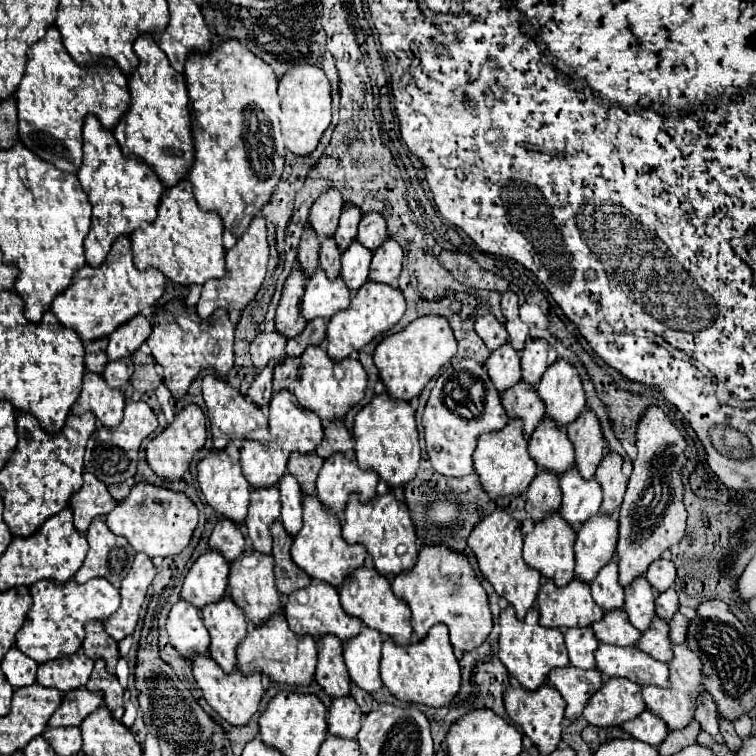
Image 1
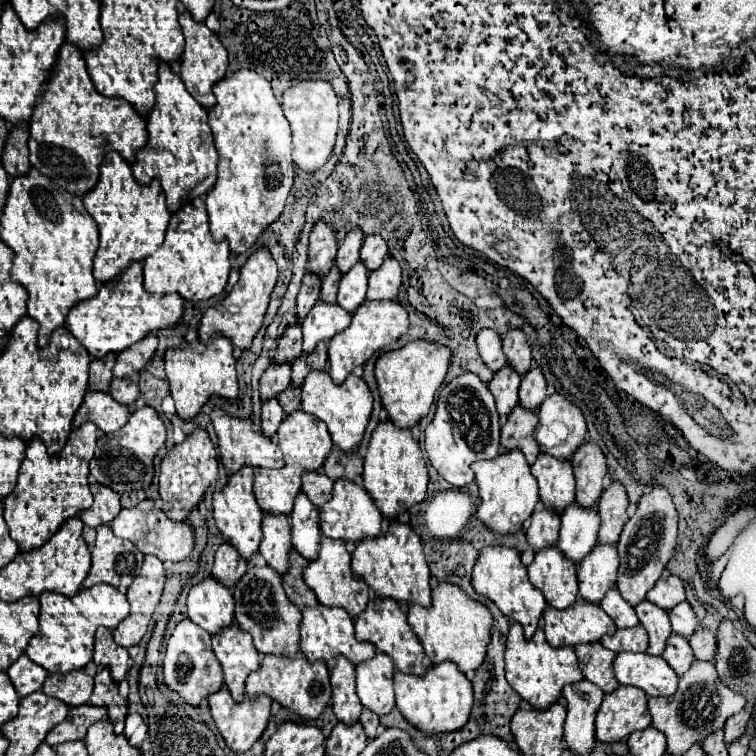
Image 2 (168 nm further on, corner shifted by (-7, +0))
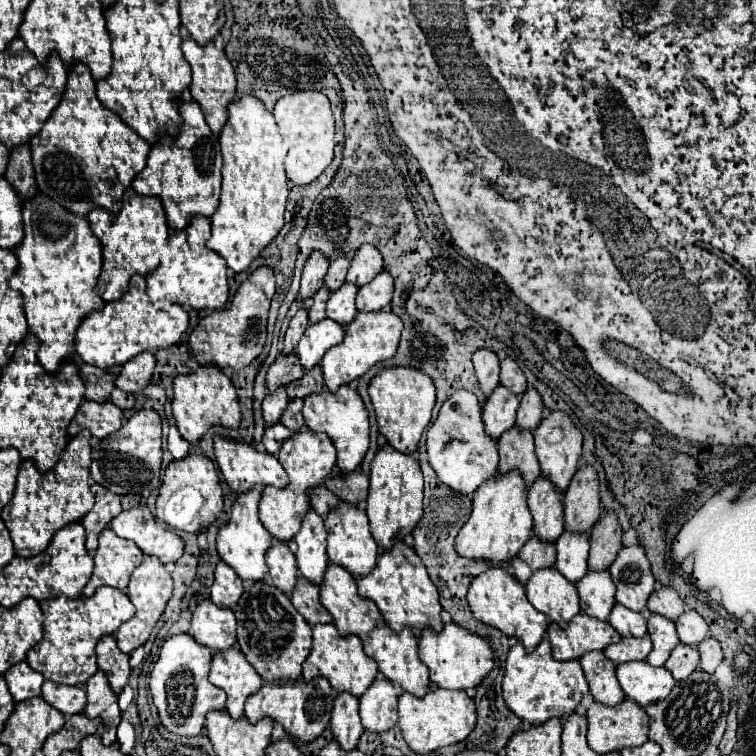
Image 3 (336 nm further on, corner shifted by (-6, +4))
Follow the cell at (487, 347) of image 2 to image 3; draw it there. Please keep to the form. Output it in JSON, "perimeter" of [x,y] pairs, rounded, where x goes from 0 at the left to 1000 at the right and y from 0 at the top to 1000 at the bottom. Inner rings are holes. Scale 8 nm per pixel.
{"perimeter":[[[635,460],[627,466],[627,489],[630,500],[646,524],[656,511],[659,511],[659,495],[661,495],[661,476],[653,463],[648,460]]]}

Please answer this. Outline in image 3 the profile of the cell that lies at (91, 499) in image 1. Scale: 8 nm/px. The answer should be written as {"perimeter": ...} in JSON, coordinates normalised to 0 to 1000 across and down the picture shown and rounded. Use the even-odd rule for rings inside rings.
{"perimeter":[[[122,640],[122,653],[127,656],[124,672],[108,685],[108,696],[114,698],[114,725],[122,733],[130,722],[130,706],[143,698],[146,688],[161,677],[159,656],[148,653],[143,646],[132,640]]]}

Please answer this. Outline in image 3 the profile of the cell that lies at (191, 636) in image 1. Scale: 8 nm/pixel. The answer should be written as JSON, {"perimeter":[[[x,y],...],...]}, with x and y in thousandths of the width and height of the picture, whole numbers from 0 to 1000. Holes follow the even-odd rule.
{"perimeter":[[[230,839],[214,849],[212,870],[198,889],[198,915],[212,942],[212,958],[238,976],[262,974],[270,963],[275,939],[296,937],[299,918],[275,899],[280,865],[270,852],[262,852],[251,839]]]}

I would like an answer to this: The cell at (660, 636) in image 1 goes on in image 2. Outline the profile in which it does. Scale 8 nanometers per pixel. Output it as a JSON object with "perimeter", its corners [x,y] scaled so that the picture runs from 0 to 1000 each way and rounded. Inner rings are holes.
{"perimeter":[[[888,839],[882,857],[877,862],[877,873],[893,886],[896,894],[901,894],[911,886],[919,868],[917,868],[917,860],[906,844],[901,844],[898,839]]]}

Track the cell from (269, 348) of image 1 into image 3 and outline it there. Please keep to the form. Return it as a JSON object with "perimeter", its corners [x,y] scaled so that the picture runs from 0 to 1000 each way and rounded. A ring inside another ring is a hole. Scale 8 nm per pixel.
{"perimeter":[[[368,511],[362,519],[354,519],[349,532],[347,532],[347,548],[349,548],[349,556],[352,561],[360,561],[360,558],[368,558],[376,540],[381,534],[381,521],[378,521],[378,511]]]}

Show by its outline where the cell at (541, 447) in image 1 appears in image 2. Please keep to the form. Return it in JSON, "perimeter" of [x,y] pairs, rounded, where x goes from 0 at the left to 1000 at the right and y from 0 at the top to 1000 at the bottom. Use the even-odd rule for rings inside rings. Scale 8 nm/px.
{"perimeter":[[[713,601],[702,624],[713,643],[713,659],[724,675],[745,680],[761,661],[761,632],[755,611],[737,608],[726,601]]]}

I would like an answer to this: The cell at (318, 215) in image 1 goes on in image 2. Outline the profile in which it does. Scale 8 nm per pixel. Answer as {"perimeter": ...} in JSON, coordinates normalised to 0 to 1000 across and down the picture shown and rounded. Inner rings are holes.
{"perimeter":[[[419,294],[409,315],[406,357],[427,368],[443,352],[443,336],[446,336],[446,310],[427,294]]]}

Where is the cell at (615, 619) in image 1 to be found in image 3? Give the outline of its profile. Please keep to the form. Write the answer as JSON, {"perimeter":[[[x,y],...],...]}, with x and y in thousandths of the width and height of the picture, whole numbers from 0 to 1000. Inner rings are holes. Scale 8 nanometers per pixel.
{"perimeter":[[[852,841],[852,844],[823,844],[815,852],[804,852],[799,857],[799,865],[812,878],[820,878],[831,873],[854,873],[860,860],[862,860],[862,847]]]}

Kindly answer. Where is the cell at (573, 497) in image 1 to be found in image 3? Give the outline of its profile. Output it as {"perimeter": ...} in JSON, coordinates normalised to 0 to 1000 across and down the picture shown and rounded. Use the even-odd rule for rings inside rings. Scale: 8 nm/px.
{"perimeter":[[[746,701],[735,714],[735,751],[754,770],[765,770],[778,757],[778,704]]]}

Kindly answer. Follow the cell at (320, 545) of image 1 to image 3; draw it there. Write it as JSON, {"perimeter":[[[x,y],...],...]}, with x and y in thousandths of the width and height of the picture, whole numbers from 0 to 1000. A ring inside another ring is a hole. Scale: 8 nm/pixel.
{"perimeter":[[[434,746],[429,767],[421,778],[423,778],[423,796],[439,812],[442,828],[447,831],[450,839],[474,839],[476,844],[481,844],[481,839],[487,839],[487,833],[492,833],[503,820],[503,807],[497,807],[497,799],[492,799],[492,794],[479,791],[474,786],[471,767],[466,759],[460,759],[460,754],[455,754],[455,749]]]}

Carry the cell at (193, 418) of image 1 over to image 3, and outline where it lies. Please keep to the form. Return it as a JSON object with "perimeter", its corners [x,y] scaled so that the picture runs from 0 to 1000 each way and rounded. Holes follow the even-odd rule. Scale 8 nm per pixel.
{"perimeter":[[[249,601],[241,608],[228,608],[217,622],[217,635],[206,661],[206,683],[230,701],[265,704],[286,688],[294,675],[294,643],[283,611],[272,601]]]}

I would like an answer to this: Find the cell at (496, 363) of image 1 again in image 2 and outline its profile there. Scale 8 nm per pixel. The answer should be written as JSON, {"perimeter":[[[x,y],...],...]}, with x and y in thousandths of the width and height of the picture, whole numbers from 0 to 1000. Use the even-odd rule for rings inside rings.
{"perimeter":[[[673,484],[663,487],[663,492],[657,492],[652,497],[652,503],[647,505],[647,516],[655,526],[655,537],[657,537],[657,545],[663,553],[671,553],[676,548],[676,542],[687,534],[687,524],[684,524],[687,505],[689,505],[689,500]]]}

